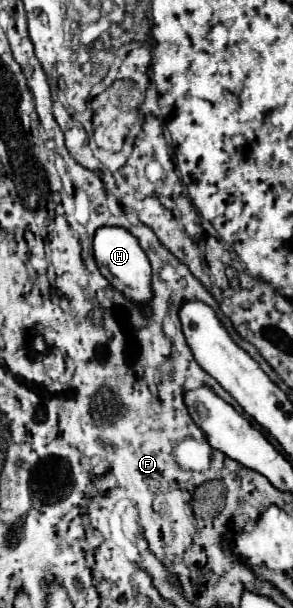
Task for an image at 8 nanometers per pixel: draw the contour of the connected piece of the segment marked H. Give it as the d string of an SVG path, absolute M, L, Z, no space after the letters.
M100 227L94 237L94 259L96 259L102 275L110 281L110 285L116 291L126 295L126 299L138 303L140 309L148 307L150 299L154 299L154 291L150 287L152 267L150 267L146 253L138 245L138 239L132 233L128 233L122 227Z

